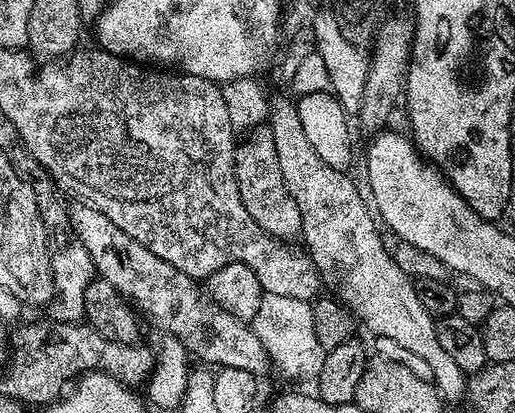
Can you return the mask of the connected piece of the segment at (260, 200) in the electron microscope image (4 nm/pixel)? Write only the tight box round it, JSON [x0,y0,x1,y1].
[234,125,302,240]

